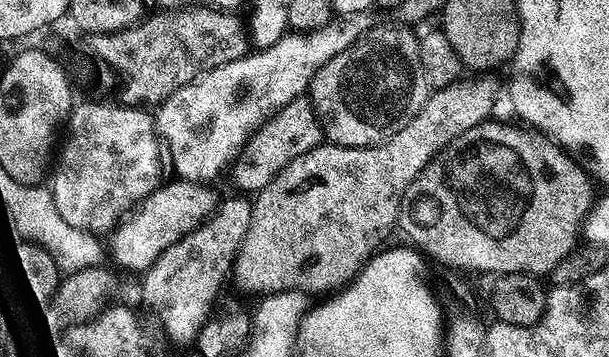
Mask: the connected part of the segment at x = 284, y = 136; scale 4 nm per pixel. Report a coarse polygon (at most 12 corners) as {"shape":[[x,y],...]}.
{"shape":[[297,99],[248,148],[237,183],[261,191],[322,142],[315,109]]}

